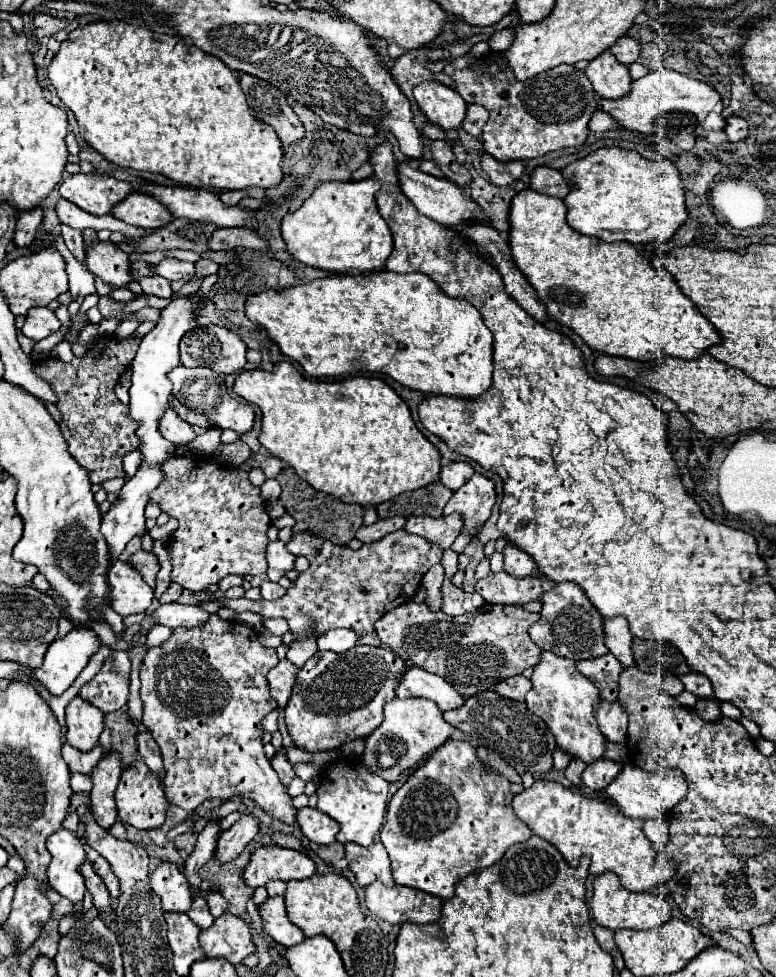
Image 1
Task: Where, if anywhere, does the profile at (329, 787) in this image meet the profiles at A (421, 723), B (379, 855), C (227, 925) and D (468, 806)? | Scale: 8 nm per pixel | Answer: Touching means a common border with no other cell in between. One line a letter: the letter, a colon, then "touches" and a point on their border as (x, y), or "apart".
A: touches (376, 773)
B: touches (358, 843)
C: apart
D: touches (385, 817)

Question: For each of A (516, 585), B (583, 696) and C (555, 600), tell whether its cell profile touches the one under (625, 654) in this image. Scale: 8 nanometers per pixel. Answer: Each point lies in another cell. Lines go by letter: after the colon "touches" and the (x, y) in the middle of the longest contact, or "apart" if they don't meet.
A: apart
B: apart
C: touches (603, 636)

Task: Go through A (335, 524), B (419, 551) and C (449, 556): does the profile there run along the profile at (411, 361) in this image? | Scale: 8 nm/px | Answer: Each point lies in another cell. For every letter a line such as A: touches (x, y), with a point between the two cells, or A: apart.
A: apart
B: apart
C: apart

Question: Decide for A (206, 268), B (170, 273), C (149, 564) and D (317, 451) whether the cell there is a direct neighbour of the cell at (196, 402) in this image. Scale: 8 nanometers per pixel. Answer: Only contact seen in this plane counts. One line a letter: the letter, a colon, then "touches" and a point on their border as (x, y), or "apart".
A: apart
B: apart
C: apart
D: touches (245, 400)

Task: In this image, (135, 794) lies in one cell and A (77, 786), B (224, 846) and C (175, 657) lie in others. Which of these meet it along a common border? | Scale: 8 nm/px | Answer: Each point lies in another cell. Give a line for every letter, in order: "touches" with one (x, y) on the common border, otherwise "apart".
A: apart
B: apart
C: touches (164, 792)

